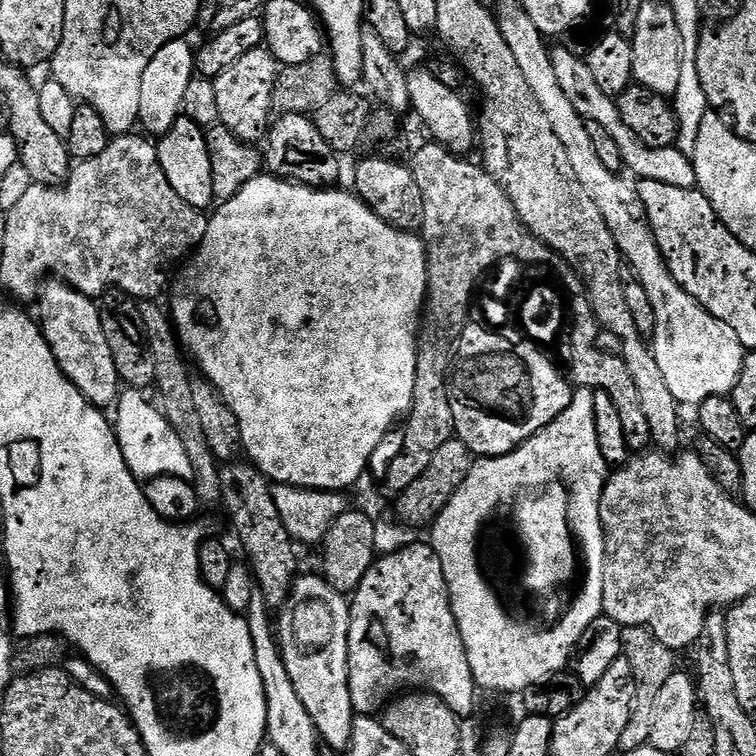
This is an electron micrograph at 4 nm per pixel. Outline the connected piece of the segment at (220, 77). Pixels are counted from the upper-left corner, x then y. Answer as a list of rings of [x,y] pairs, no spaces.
[[[261,46],[250,50],[250,54],[242,54],[242,58],[238,58],[230,70],[222,70],[222,74],[218,74],[212,81],[214,94],[218,97],[220,123],[225,124],[238,139],[260,142],[267,137],[274,116],[274,86],[281,71],[282,65],[276,61],[274,54]]]

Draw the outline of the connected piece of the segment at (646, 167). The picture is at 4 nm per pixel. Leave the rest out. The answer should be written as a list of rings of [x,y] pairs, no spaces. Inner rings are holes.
[[[563,46],[553,47],[550,55],[554,74],[558,74],[558,83],[561,84],[562,90],[566,90],[566,98],[570,98],[570,102],[574,102],[574,110],[578,110],[578,114],[583,120],[598,122],[598,126],[605,128],[610,133],[610,138],[614,138],[614,142],[618,142],[618,150],[622,150],[624,168],[632,171],[633,177],[640,180],[666,182],[666,186],[696,188],[696,171],[692,165],[692,157],[682,154],[675,146],[671,148],[646,146],[646,142],[642,142],[642,138],[638,138],[638,134],[634,134],[630,130],[630,126],[626,126],[626,122],[622,122],[622,114],[618,110],[615,99],[607,96],[598,86],[598,82],[594,82],[594,74],[590,74],[587,59],[581,58],[577,53],[571,52],[569,48]]]

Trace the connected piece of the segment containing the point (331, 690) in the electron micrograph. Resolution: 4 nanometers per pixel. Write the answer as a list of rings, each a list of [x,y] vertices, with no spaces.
[[[301,575],[292,585],[288,600],[278,612],[278,639],[280,653],[286,662],[286,674],[294,682],[294,690],[298,690],[298,698],[302,698],[302,706],[306,706],[306,714],[314,722],[317,733],[325,745],[332,748],[347,749],[352,741],[352,686],[348,675],[348,639],[350,638],[350,618],[352,610],[350,600],[345,593],[334,590],[323,575]]]

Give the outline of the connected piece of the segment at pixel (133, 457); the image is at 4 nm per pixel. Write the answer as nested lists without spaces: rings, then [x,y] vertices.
[[[125,387],[114,405],[116,440],[126,458],[126,466],[130,466],[130,470],[141,482],[159,476],[177,476],[191,481],[194,469],[185,447],[182,446],[182,439],[175,433],[174,426],[164,416],[163,411],[155,403],[152,405],[144,395],[139,388]]]

